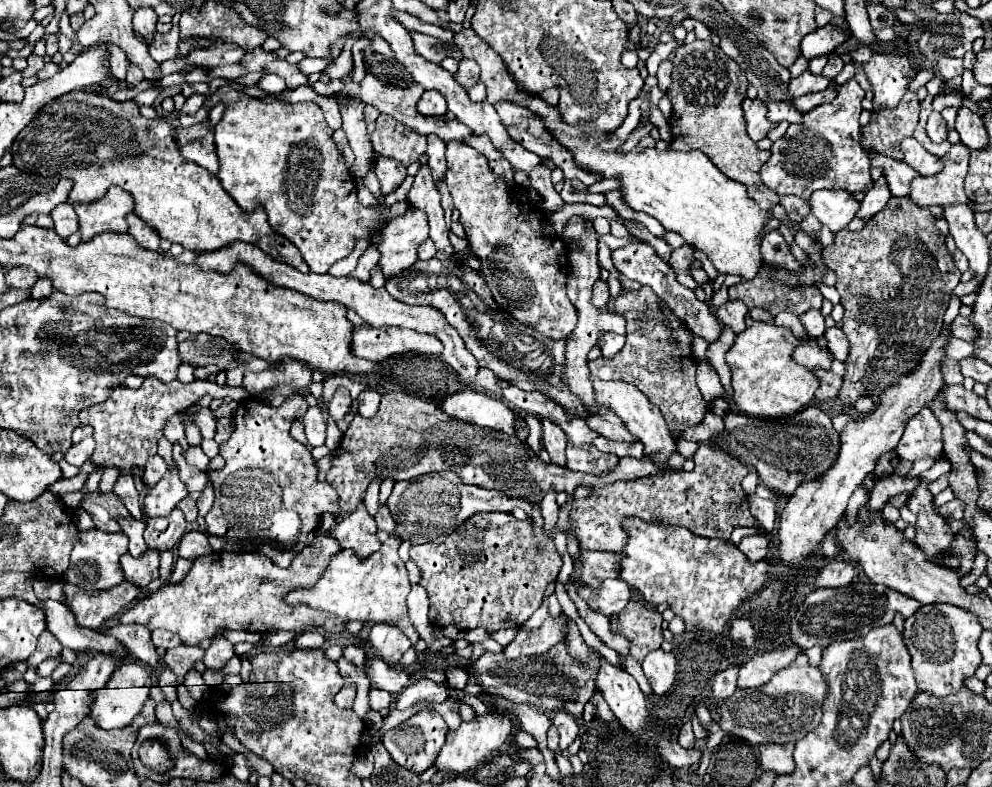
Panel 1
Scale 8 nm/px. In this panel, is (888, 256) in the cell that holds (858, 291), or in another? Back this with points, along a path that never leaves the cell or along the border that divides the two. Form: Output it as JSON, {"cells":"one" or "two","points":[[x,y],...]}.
{"cells":"one","points":[[879,278]]}

